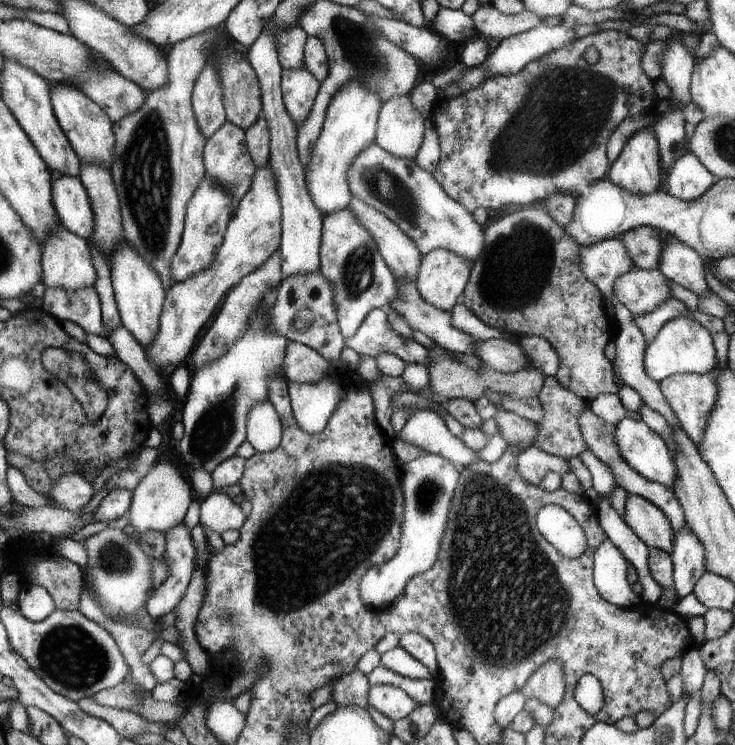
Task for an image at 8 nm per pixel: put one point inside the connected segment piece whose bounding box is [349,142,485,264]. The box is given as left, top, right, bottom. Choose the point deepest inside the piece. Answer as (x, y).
(408, 195)

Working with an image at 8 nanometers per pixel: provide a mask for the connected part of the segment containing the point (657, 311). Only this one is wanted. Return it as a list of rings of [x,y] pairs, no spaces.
[[[671,294],[659,302],[651,312],[645,312],[645,314],[631,314],[631,320],[637,324],[637,328],[641,328],[647,344],[657,336],[657,332],[661,330],[661,326],[665,322],[669,322],[671,318],[675,318],[681,310],[685,308],[685,304],[681,300],[675,300]]]

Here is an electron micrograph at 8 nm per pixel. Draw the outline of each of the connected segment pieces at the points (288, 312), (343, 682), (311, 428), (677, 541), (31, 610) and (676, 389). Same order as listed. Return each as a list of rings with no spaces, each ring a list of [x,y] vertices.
[[[319,270],[309,276],[291,276],[281,280],[281,284],[277,286],[275,304],[269,310],[269,328],[275,330],[277,334],[283,334],[291,342],[313,348],[327,362],[341,358],[341,350],[345,348],[345,338],[341,336],[337,324],[333,290],[331,284],[319,274]]]
[[[355,666],[347,674],[337,676],[337,680],[333,684],[329,684],[329,688],[331,688],[331,700],[337,706],[355,704],[355,706],[363,708],[363,706],[367,706],[365,698],[367,698],[371,684],[369,684],[367,676]]]
[[[325,376],[321,382],[315,384],[289,384],[287,388],[291,398],[291,412],[297,426],[305,434],[319,434],[335,408],[347,394],[345,382],[339,382],[333,376]]]
[[[683,528],[673,536],[671,582],[673,582],[673,590],[677,592],[679,598],[693,594],[693,588],[695,588],[699,576],[705,572],[703,558],[705,558],[703,546],[701,546],[699,538],[695,538],[689,532],[689,528]]]
[[[21,584],[21,590],[17,594],[17,604],[21,608],[21,614],[29,618],[31,622],[43,620],[47,614],[55,610],[55,602],[41,586],[29,586]]]
[[[715,372],[707,374],[671,374],[659,382],[663,396],[679,418],[685,434],[699,444],[707,424],[707,414],[717,398]]]

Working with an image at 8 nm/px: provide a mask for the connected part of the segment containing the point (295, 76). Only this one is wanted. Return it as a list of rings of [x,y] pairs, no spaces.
[[[307,68],[283,70],[281,74],[283,104],[295,126],[301,126],[303,120],[307,120],[307,116],[311,114],[315,96],[319,94],[319,86],[321,82]]]

